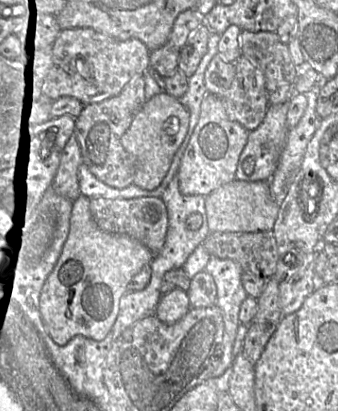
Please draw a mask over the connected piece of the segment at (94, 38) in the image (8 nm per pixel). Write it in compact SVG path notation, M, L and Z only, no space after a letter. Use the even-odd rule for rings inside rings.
M92 28L63 30L53 44L48 98L57 100L70 96L88 105L114 97L131 80L148 72L150 54L147 46L137 38L117 40Z

